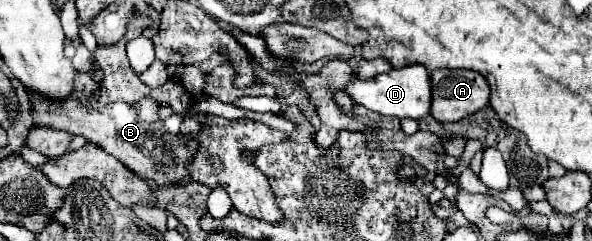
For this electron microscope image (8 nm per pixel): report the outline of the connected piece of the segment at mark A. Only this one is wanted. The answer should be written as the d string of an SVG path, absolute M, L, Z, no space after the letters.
M454 68L432 72L434 102L430 114L438 122L458 122L490 100L490 86L486 78L474 70Z

